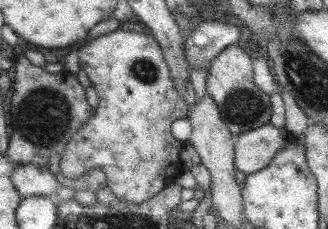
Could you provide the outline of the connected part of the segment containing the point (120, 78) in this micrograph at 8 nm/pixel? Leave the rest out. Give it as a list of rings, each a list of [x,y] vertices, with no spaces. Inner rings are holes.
[[[116,29],[102,34],[75,52],[78,66],[94,88],[98,97],[96,112],[86,124],[72,135],[62,156],[61,169],[66,178],[80,178],[93,168],[99,168],[107,177],[107,186],[118,199],[134,204],[158,195],[164,187],[175,182],[182,170],[178,157],[180,143],[170,136],[170,124],[178,118],[186,118],[189,110],[176,89],[169,71],[162,45],[150,34],[132,34],[132,31]]]

